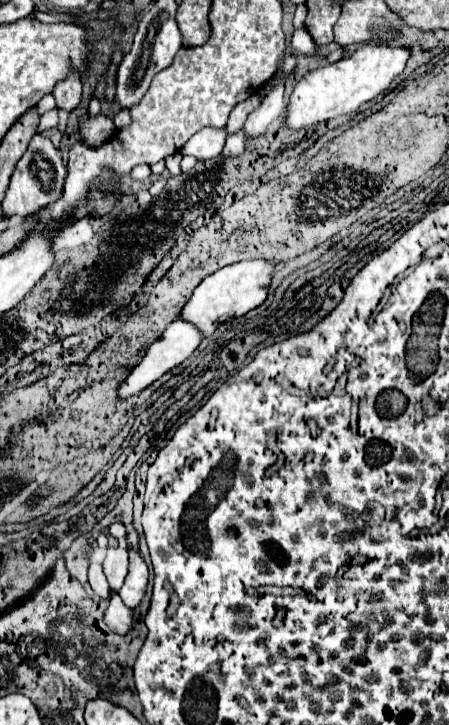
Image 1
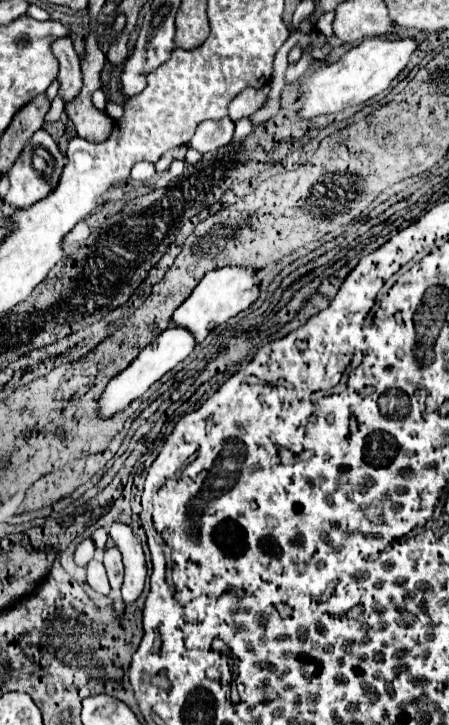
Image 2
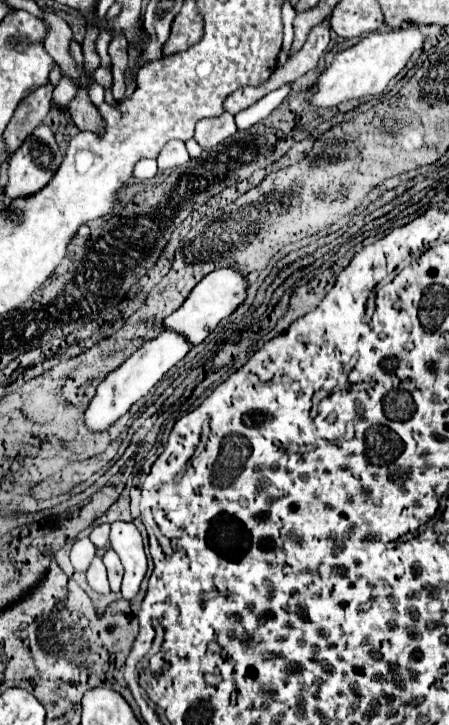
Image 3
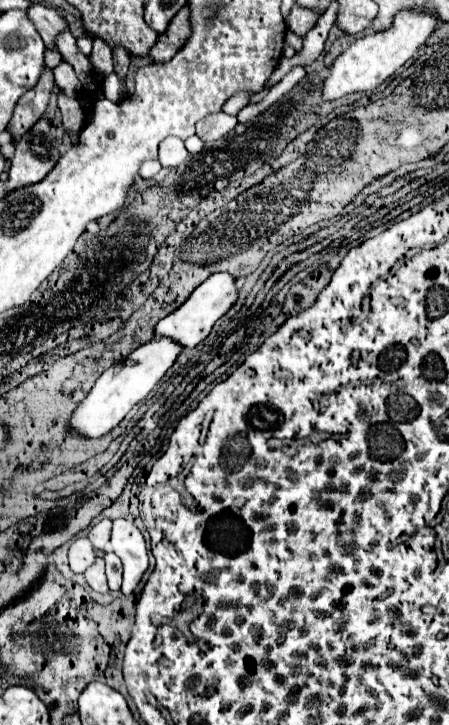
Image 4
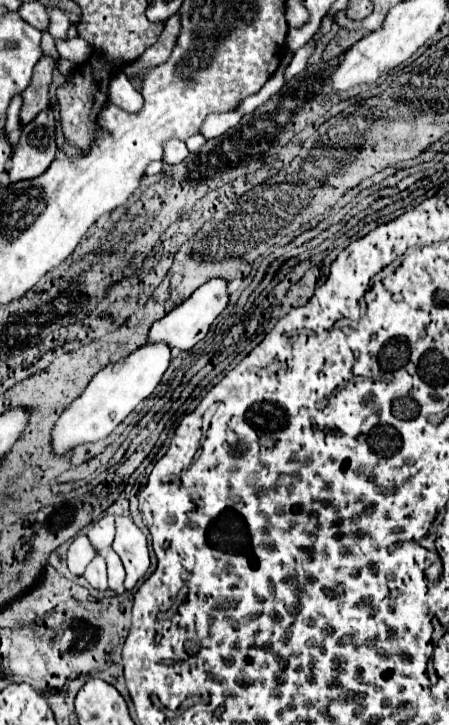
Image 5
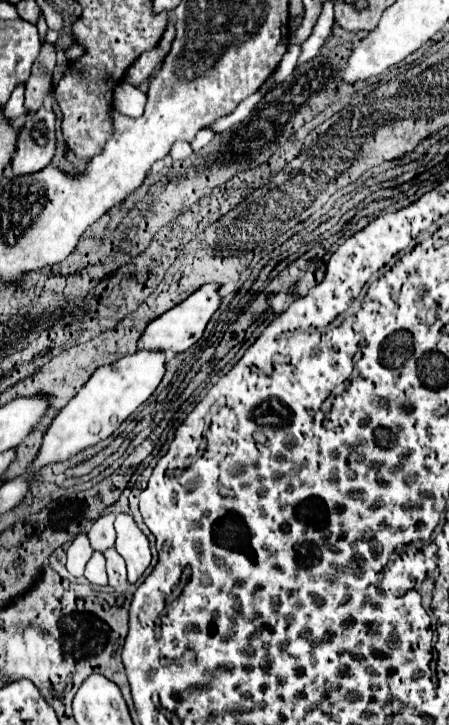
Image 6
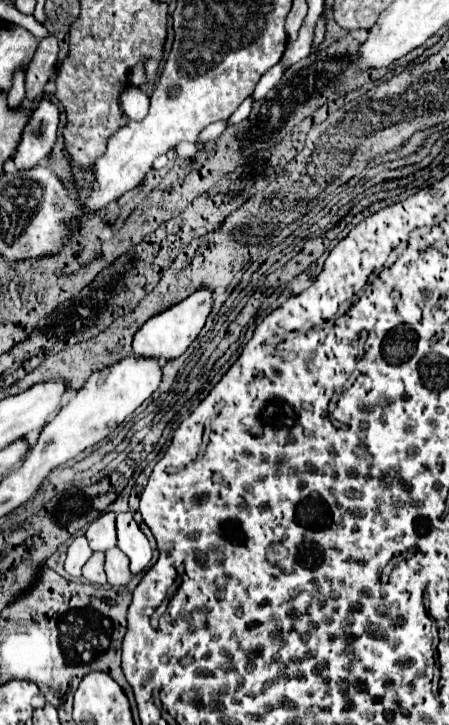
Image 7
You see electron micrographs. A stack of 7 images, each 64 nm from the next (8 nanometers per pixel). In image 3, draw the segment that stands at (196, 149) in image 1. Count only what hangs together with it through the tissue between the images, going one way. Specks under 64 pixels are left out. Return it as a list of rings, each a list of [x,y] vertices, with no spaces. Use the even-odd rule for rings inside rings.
[[[224,112],[218,118],[204,118],[196,124],[194,138],[202,148],[210,148],[220,144],[222,140],[230,138],[236,132],[236,122],[232,120],[232,114]]]

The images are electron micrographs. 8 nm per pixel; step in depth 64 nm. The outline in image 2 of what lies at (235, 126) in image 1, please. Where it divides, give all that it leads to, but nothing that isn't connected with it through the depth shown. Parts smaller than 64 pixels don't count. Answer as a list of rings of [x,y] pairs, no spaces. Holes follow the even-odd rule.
[[[270,82],[262,88],[244,88],[238,96],[232,98],[232,102],[228,104],[228,114],[230,118],[236,122],[242,116],[250,116],[252,112],[256,112],[262,102],[266,100],[266,96],[270,94]]]

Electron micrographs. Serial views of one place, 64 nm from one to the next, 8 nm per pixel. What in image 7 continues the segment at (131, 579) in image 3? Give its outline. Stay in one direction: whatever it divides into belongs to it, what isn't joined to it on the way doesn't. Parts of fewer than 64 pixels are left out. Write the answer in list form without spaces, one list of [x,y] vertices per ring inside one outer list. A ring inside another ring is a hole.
[[[132,512],[118,514],[116,530],[118,530],[118,548],[130,558],[132,574],[142,572],[152,558],[152,550],[148,538],[132,518]]]

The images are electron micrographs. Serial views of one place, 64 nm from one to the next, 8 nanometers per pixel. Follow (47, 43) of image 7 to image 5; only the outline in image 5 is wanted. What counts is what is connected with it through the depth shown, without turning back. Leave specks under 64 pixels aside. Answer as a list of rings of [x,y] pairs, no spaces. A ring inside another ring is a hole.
[[[42,56],[38,64],[34,66],[34,76],[28,84],[28,88],[22,92],[24,104],[20,112],[22,124],[28,124],[40,110],[44,110],[50,102],[48,98],[48,88],[52,82],[52,70],[54,70],[54,60],[50,56]]]

